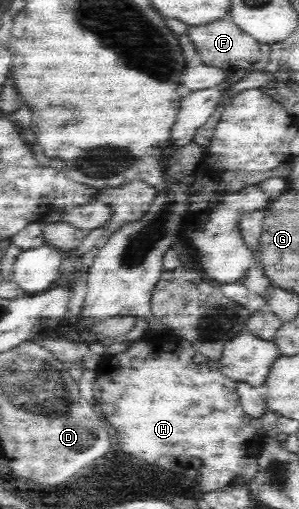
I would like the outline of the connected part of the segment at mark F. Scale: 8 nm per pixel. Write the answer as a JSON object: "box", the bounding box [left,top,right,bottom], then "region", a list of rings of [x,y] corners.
{"box":[187,16,261,73],"region":[[[228,16],[204,24],[190,24],[187,26],[187,35],[204,64],[220,67],[228,73],[253,65],[261,54],[255,38],[238,28]]]}

